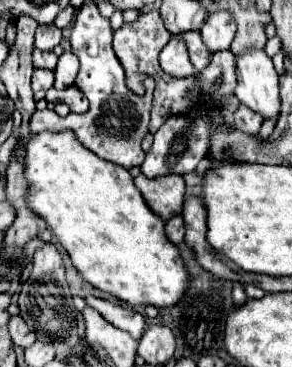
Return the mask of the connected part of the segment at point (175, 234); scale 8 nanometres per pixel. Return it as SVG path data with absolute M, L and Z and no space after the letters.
M182 215L172 217L166 221L166 233L170 235L170 239L174 239L174 243L182 243L184 235L186 235L186 227L184 227L184 219Z

